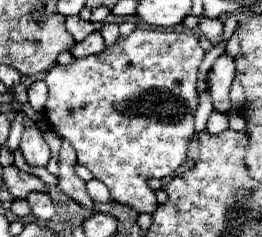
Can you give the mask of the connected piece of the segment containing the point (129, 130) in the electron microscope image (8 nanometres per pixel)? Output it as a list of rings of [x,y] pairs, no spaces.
[[[137,27],[131,35],[127,37],[119,37],[115,45],[109,45],[105,47],[103,53],[99,55],[89,55],[89,57],[79,57],[79,59],[73,59],[69,65],[55,65],[47,77],[45,77],[45,83],[49,87],[49,97],[47,97],[47,105],[45,105],[45,121],[49,123],[49,129],[55,131],[61,139],[67,139],[73,149],[77,151],[77,163],[85,165],[95,179],[103,181],[109,191],[111,191],[111,197],[113,201],[119,201],[127,207],[131,207],[133,211],[137,213],[155,213],[159,203],[155,199],[155,193],[151,191],[149,187],[149,179],[163,179],[163,177],[171,177],[183,163],[185,163],[185,157],[187,157],[187,147],[193,139],[193,115],[195,115],[195,109],[199,105],[199,91],[197,91],[197,71],[199,71],[199,65],[201,65],[201,59],[203,59],[203,49],[199,47],[197,39],[193,33],[177,33],[177,31],[155,31],[155,29],[141,29]]]

